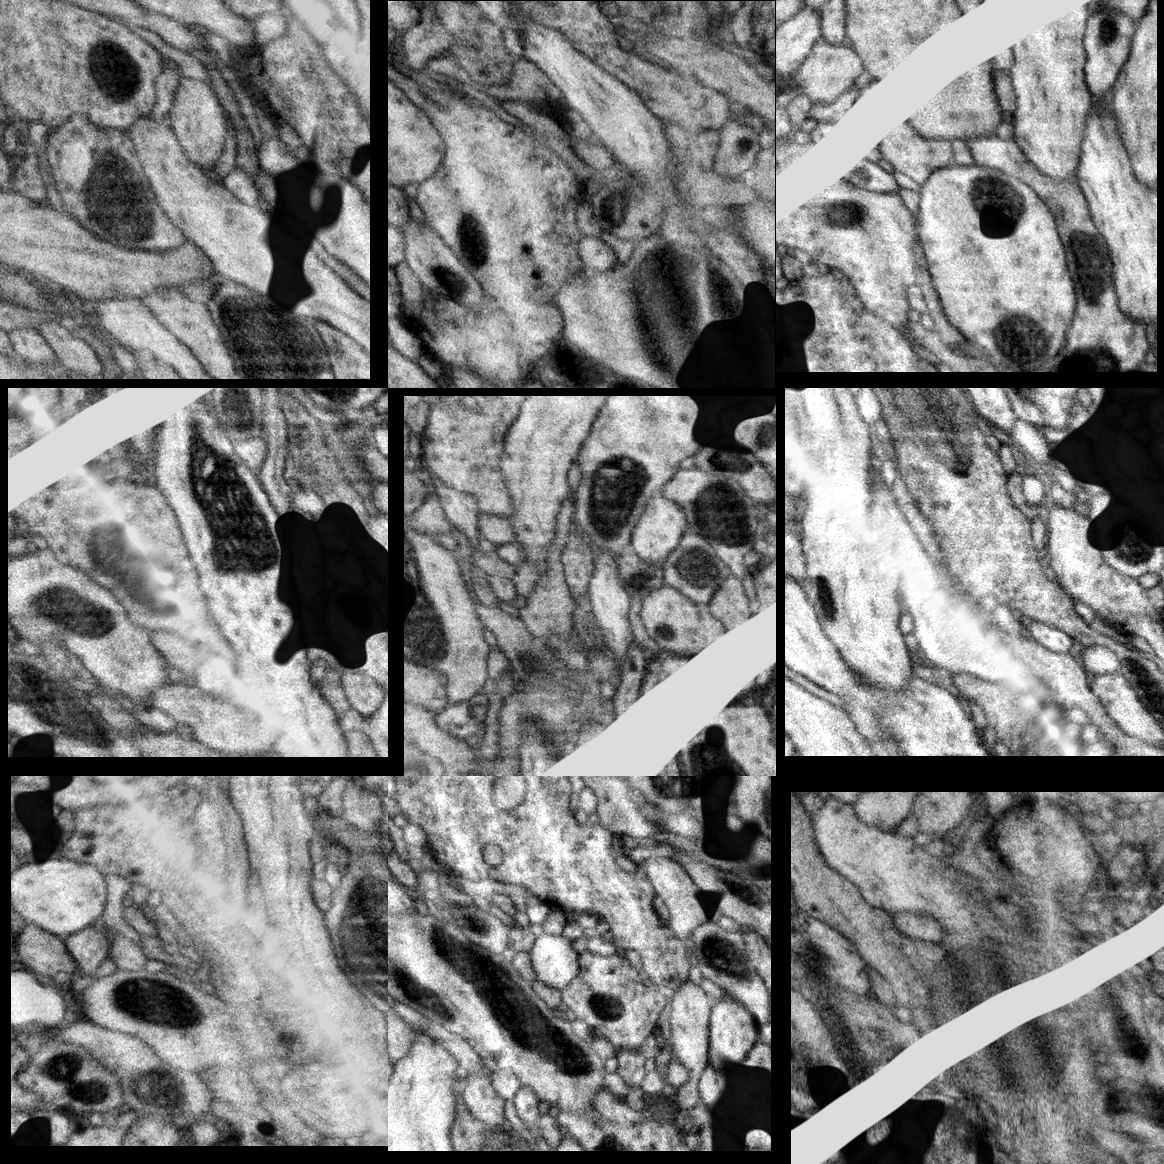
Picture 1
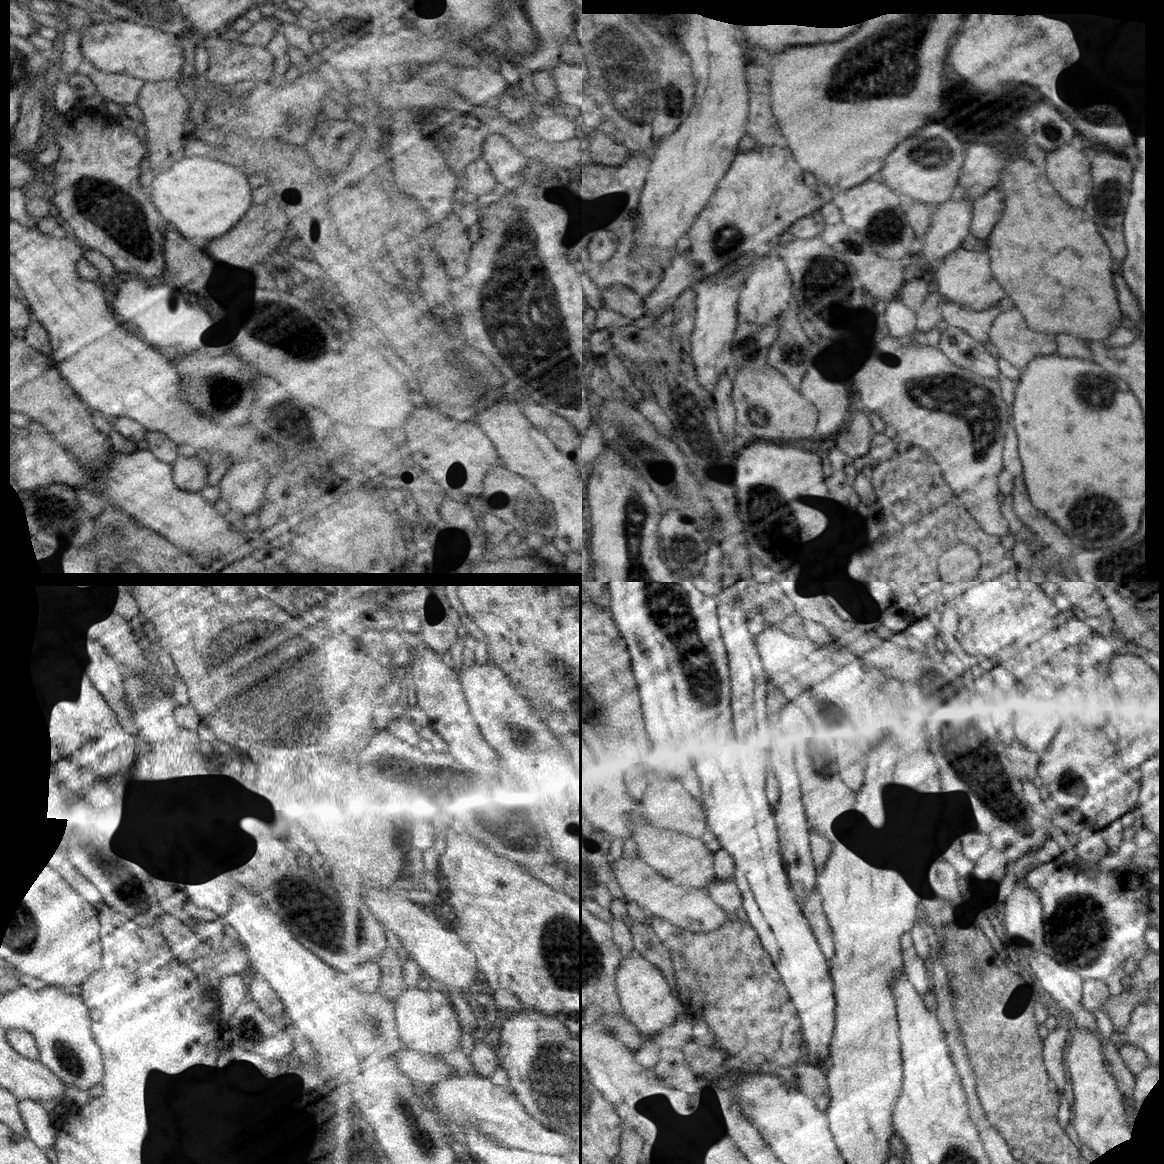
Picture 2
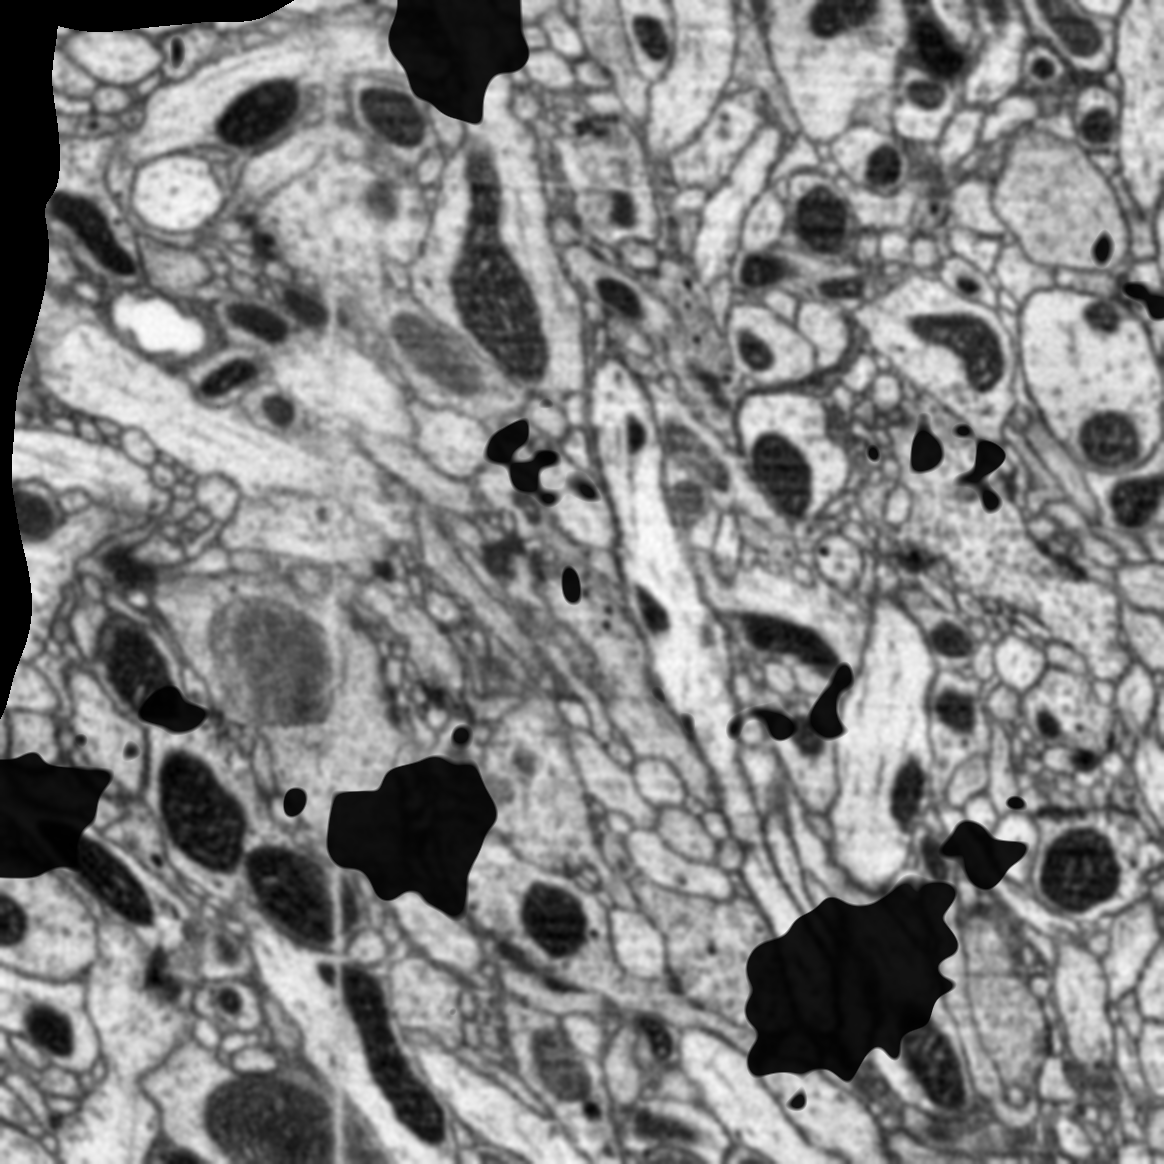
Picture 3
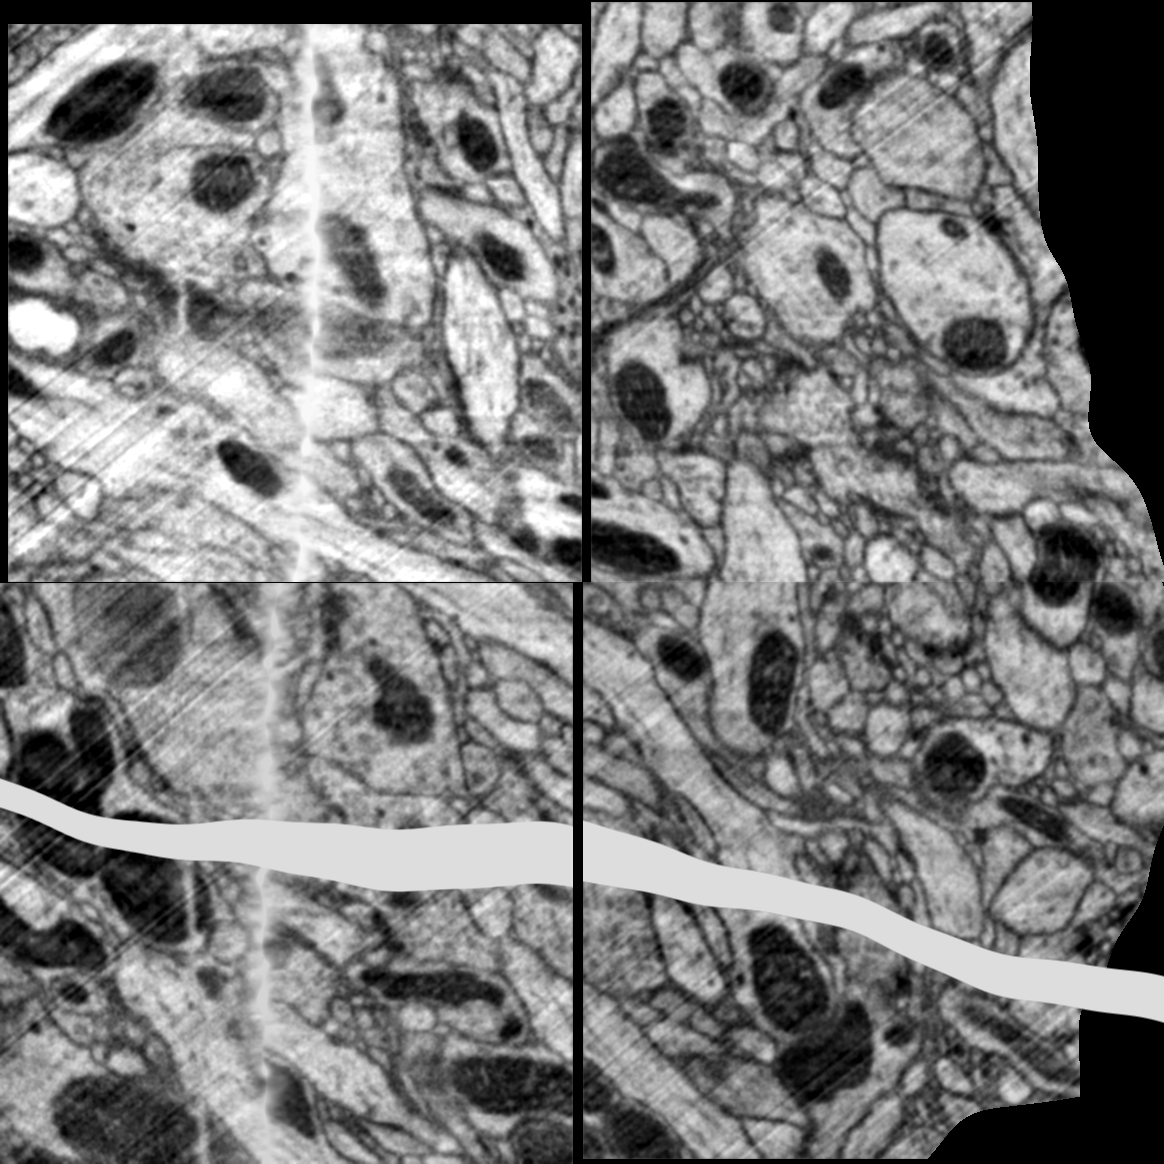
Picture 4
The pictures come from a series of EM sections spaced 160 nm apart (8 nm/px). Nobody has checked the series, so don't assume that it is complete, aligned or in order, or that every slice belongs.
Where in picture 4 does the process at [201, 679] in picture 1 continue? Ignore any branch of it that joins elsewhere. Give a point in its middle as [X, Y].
[519, 698]

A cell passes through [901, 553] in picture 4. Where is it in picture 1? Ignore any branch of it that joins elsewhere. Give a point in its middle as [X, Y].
[556, 964]

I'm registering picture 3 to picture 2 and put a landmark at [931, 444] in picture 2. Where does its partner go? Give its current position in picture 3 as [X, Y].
[934, 379]

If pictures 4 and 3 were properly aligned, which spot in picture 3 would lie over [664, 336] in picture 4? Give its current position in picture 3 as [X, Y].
[808, 415]

